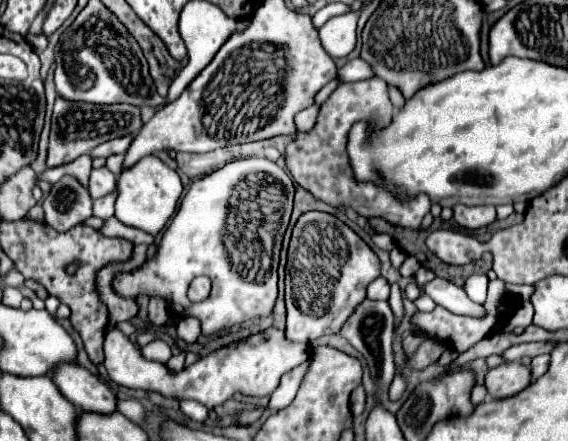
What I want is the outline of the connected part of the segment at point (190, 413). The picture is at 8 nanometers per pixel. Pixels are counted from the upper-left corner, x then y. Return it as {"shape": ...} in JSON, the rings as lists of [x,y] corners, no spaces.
{"shape":[[[191,400],[181,402],[181,412],[189,420],[195,420],[195,422],[205,422],[207,420],[207,408],[203,404],[197,404],[197,402],[191,402]]]}

